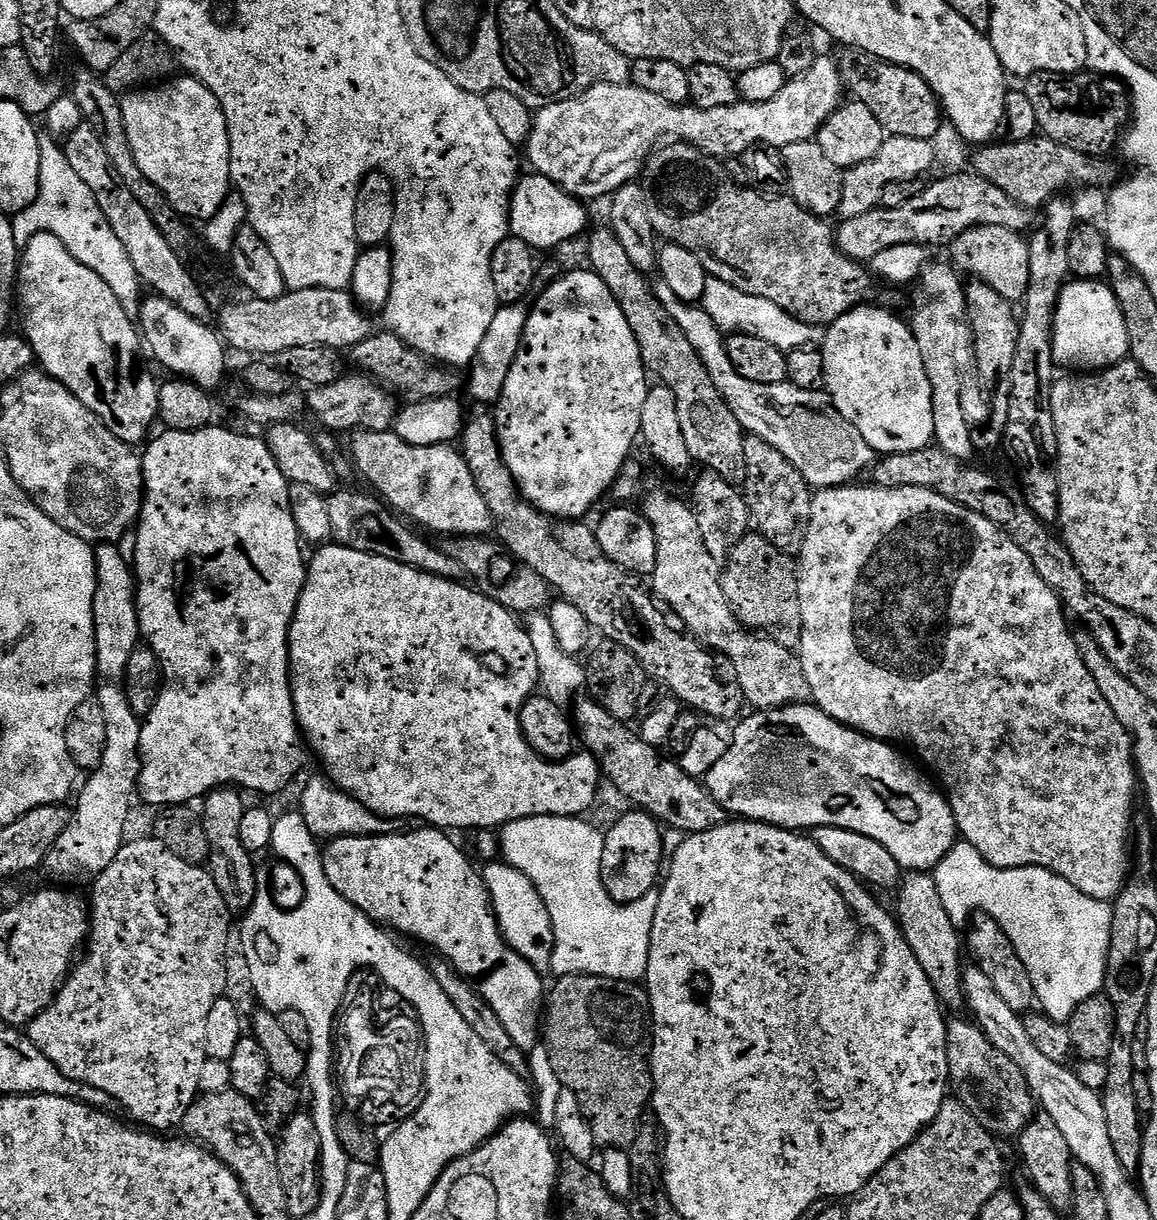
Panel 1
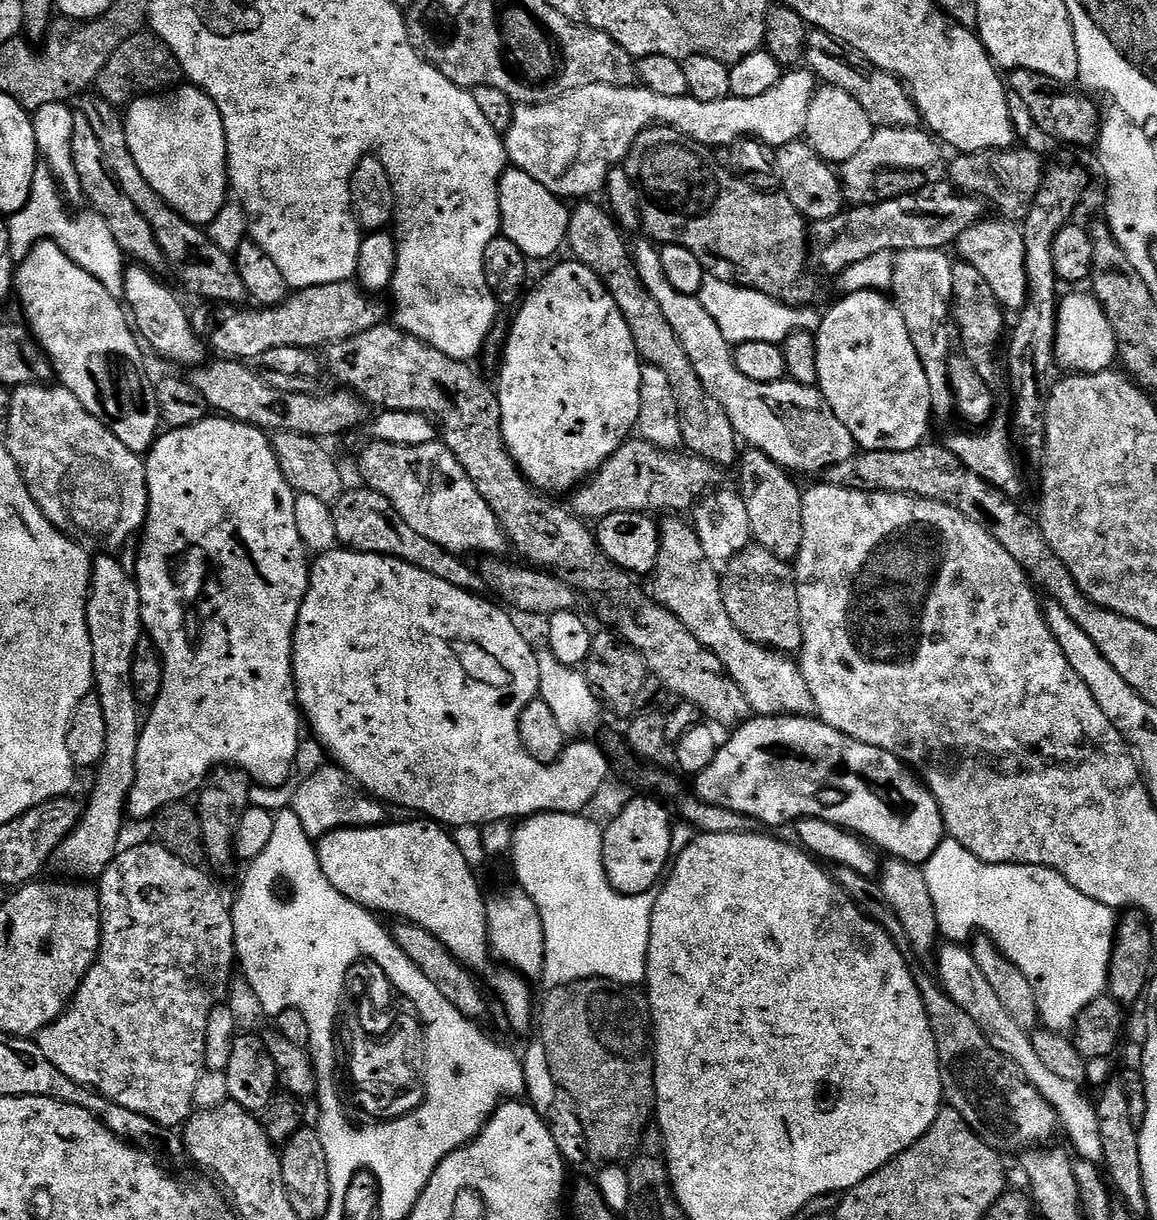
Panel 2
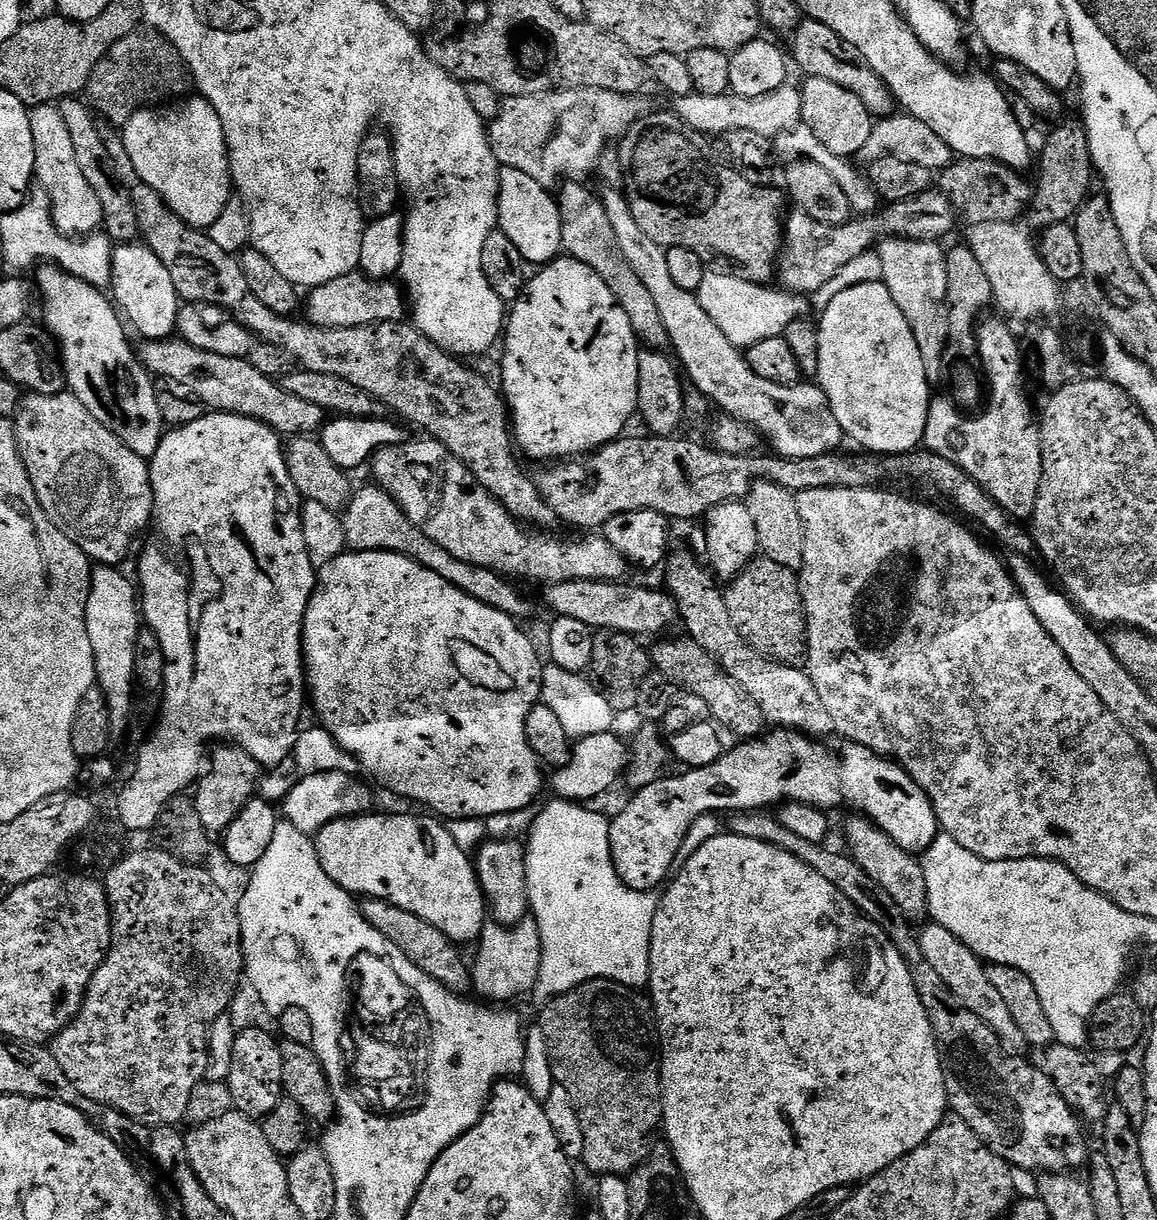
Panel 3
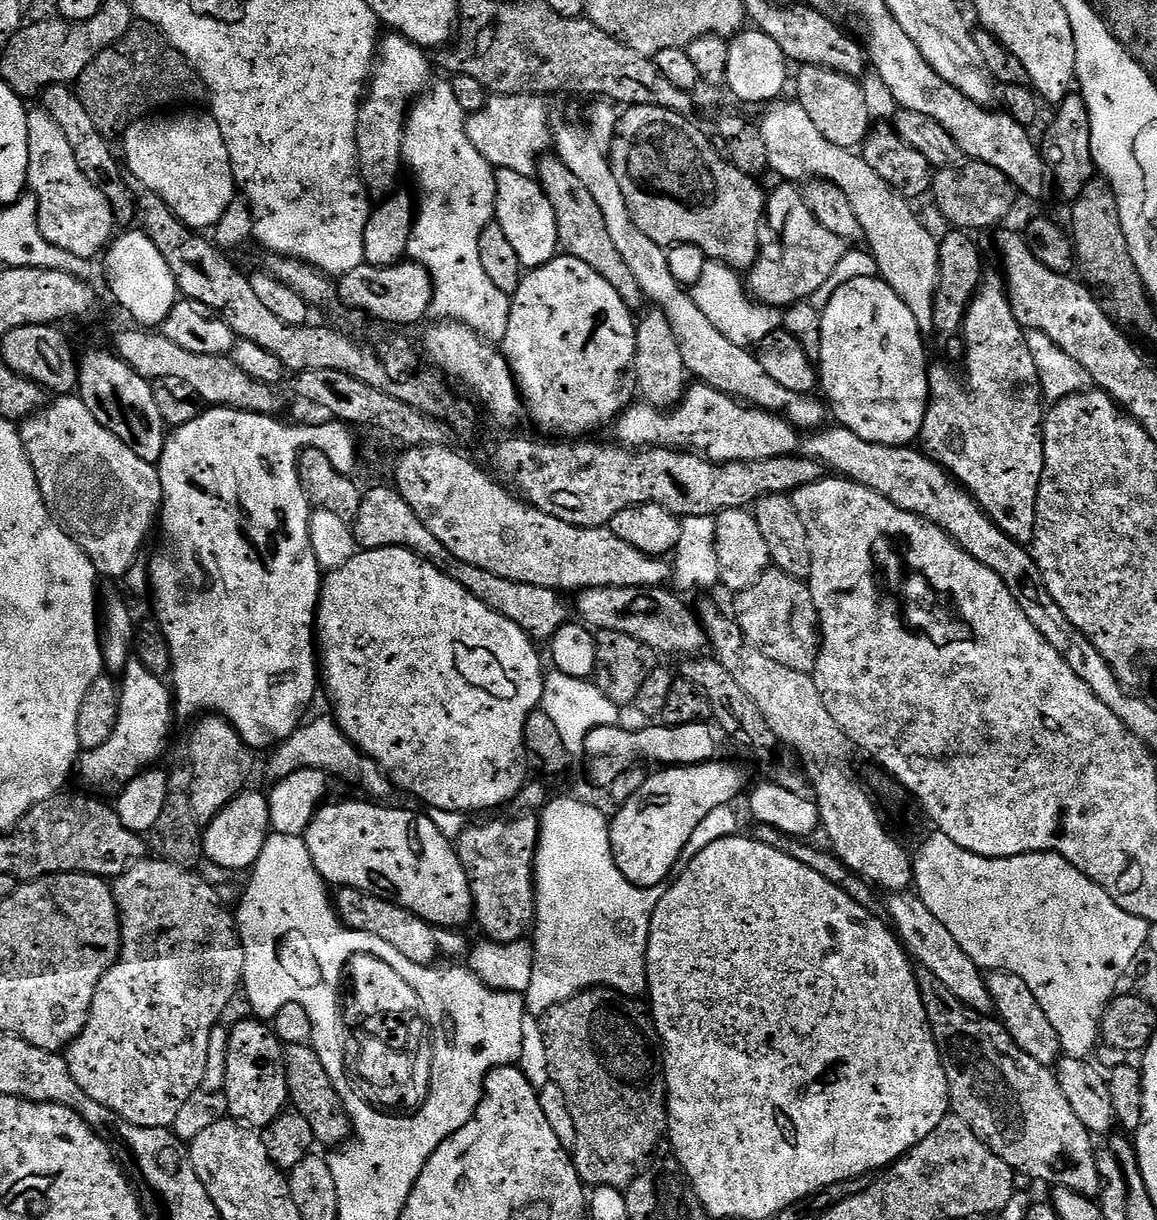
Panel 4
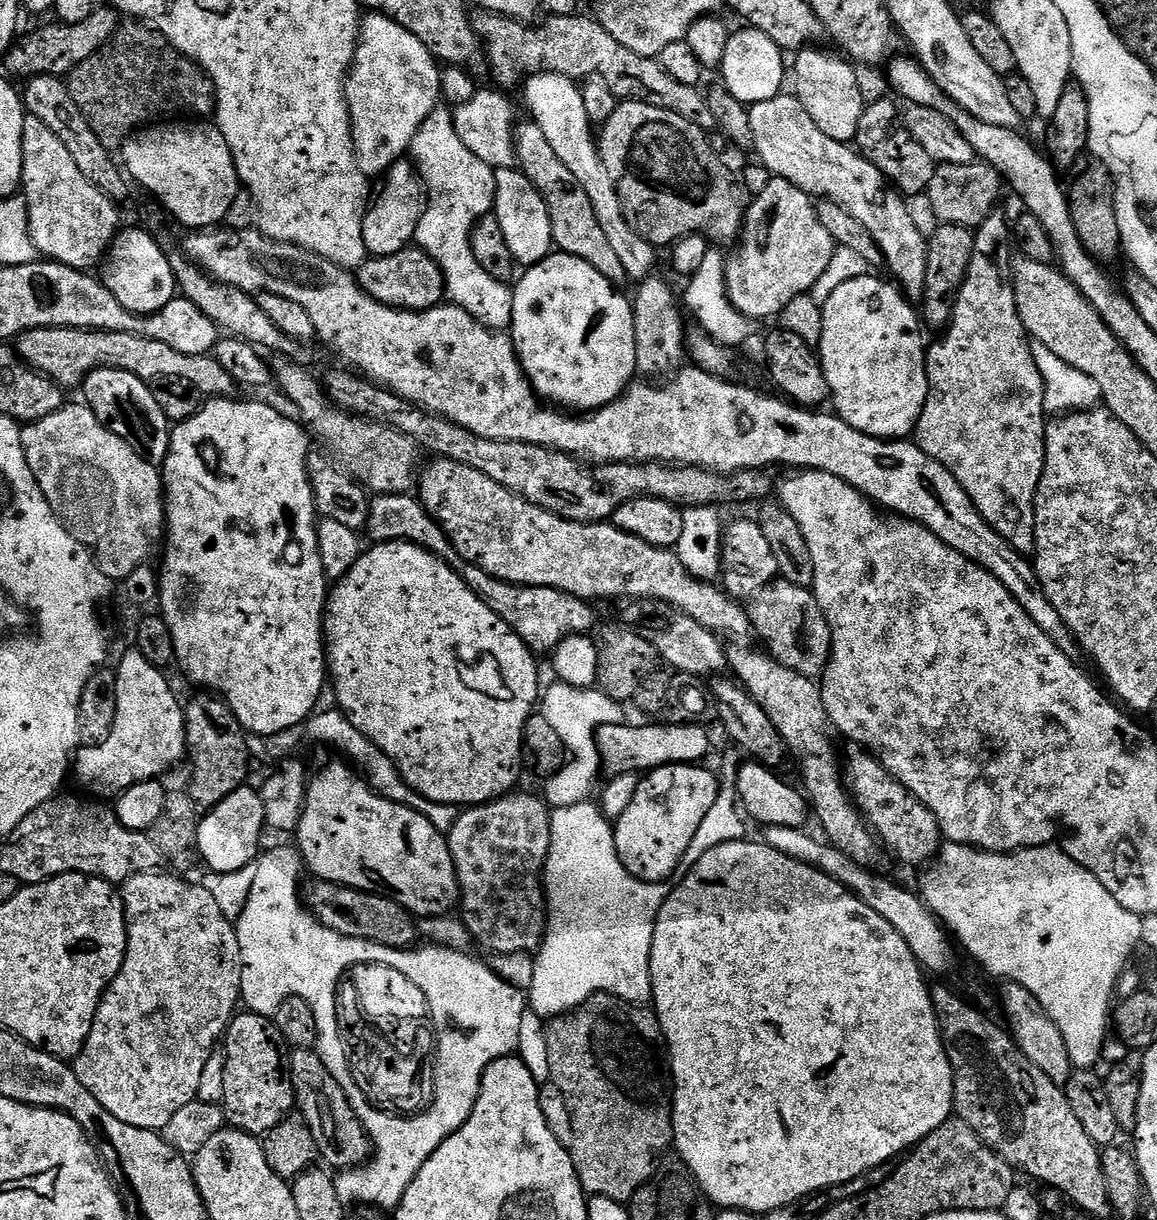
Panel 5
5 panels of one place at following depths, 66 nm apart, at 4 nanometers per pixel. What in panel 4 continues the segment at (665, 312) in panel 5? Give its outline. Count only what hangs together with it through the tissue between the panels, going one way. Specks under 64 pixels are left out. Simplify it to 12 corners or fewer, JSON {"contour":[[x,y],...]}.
{"contour":[[666,314],[636,326],[634,384],[643,403],[675,408],[690,373]]}

